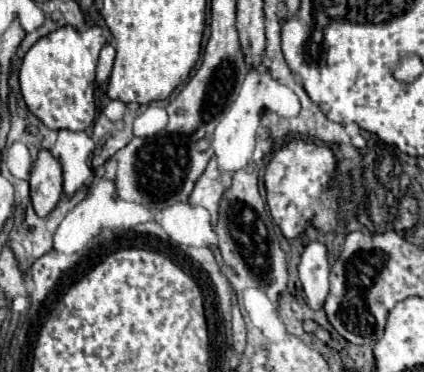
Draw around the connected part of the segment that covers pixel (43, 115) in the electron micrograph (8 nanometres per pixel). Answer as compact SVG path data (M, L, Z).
M65 25L45 37L41 37L23 57L19 83L21 95L29 111L47 127L59 131L85 131L95 119L95 67L101 47L109 43L107 33L101 27L77 31Z

